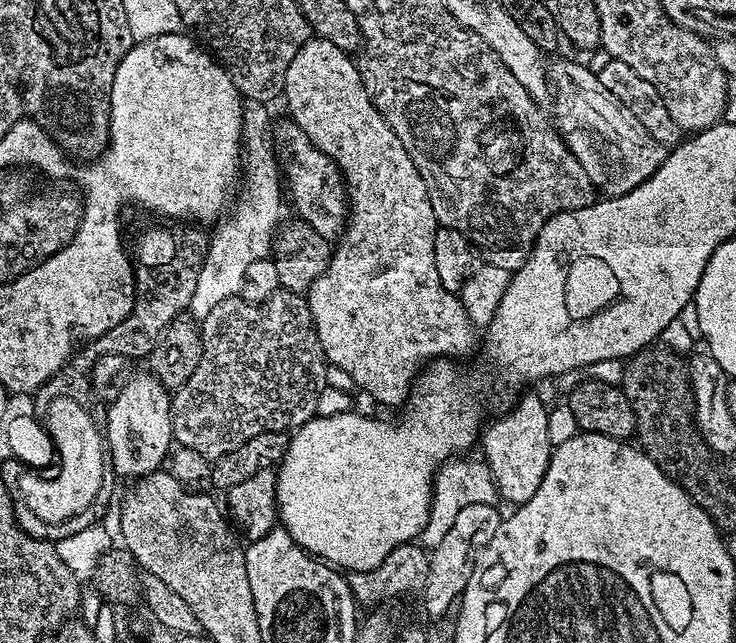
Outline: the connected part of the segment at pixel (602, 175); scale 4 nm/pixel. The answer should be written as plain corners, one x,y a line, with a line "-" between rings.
556,60
549,63
547,69
554,127
574,158
582,162
582,170
586,170
597,193
605,197
621,196
649,180
658,166
662,166
665,145
646,134
646,126
602,86
593,69
591,72
586,65
575,64
572,60

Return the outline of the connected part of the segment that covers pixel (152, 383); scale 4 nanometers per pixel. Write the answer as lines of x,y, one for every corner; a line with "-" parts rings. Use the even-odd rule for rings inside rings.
133,374
126,382
126,386
122,390
122,394
118,394
118,398
114,398
112,404
107,405
108,412
108,430
106,426
106,452
110,457
110,468
117,472
115,475
132,476
131,478
139,478
148,476
150,473
157,471
161,467
160,464
169,459
170,449
173,447
172,439
172,397
169,389
163,388
156,381
155,376
151,374

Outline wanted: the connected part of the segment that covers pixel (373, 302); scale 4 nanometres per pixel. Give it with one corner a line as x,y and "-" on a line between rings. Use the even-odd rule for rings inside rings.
309,38
300,47
298,54
294,54
294,62
290,62
290,70
286,70
282,96
283,99
288,99
289,113
287,112
287,115
292,123
297,124
310,138
310,142
314,142
314,146
318,146
318,150
322,150
340,169
342,184
350,201
350,211
346,217
344,231
335,241
328,268
309,286
306,293
312,321
318,338
322,342
324,357
328,359
329,365
335,371
337,368
338,371
345,372
366,395
373,396
378,403
403,405
412,395
412,389
427,360
436,362
440,360
439,356
464,356
471,350
472,343
475,340
477,343
478,340
477,329
470,322
459,295
448,292
446,286
442,286
442,281
438,279
438,266
434,266
434,234
438,225
434,218
434,210
430,206
430,198
426,194
426,182
422,182
422,174
418,174
414,162
410,162
410,154
406,154
402,142
398,142
398,134
394,134
392,127
384,121
382,114
378,114
371,98
368,97
368,92
364,89
364,77
357,61
349,53
338,50
334,42

